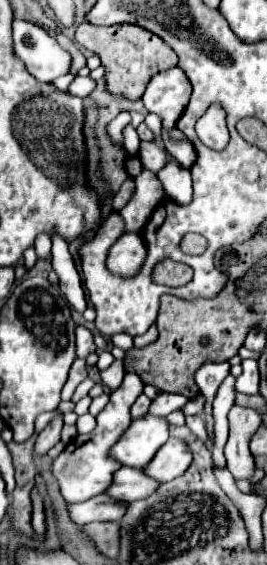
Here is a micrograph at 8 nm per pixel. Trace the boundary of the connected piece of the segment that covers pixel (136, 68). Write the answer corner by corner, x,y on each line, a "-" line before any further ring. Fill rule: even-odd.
80,23
76,27
76,43
94,51
102,59
102,67
106,69
106,89
112,95
118,95
128,101
138,101
150,77
158,71
166,71
178,63
178,55
172,47
138,25
114,25
114,27
94,27
90,23

